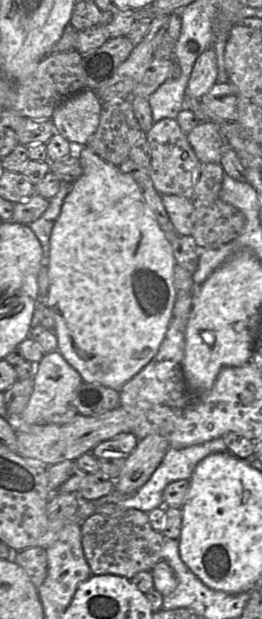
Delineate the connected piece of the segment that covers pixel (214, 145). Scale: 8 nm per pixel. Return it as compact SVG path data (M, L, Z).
M202 121L187 134L187 140L201 163L219 163L223 135L216 123Z

